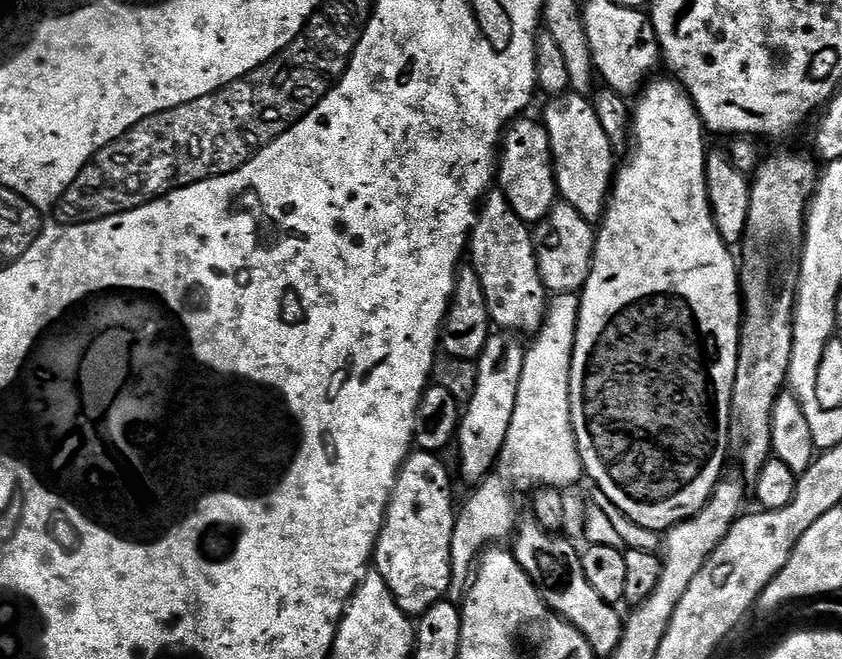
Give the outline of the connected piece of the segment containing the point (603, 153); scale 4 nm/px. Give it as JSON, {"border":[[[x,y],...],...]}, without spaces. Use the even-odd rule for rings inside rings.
{"border":[[[584,94],[557,96],[542,115],[542,123],[550,138],[552,161],[556,171],[556,191],[563,203],[574,206],[589,222],[604,219],[614,173],[618,168],[614,151],[599,121],[593,101]]]}

